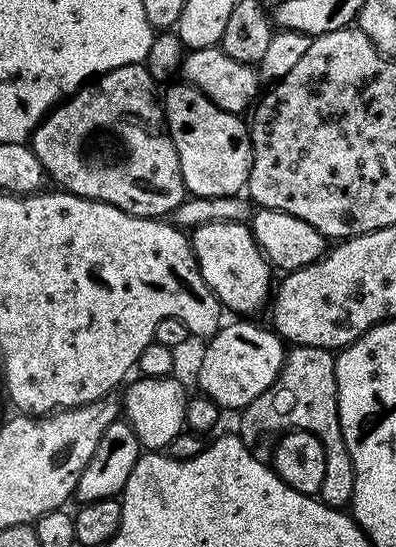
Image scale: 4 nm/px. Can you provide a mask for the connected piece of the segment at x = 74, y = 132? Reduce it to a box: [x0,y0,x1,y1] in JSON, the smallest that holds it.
[30,63,186,219]

